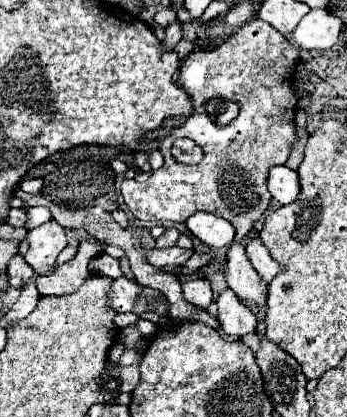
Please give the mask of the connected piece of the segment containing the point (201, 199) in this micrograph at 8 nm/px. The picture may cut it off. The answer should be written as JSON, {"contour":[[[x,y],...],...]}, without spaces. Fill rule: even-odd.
{"contour":[[[253,18],[242,25],[238,33],[228,37],[222,45],[218,45],[212,51],[200,51],[200,53],[190,53],[182,67],[180,67],[180,77],[178,85],[190,95],[194,113],[178,127],[170,129],[170,135],[160,143],[160,151],[164,155],[164,165],[144,181],[136,183],[134,179],[124,179],[122,183],[122,197],[128,209],[134,213],[136,219],[142,221],[174,221],[174,223],[184,223],[190,215],[196,211],[208,211],[218,217],[228,219],[234,229],[236,229],[236,239],[228,251],[228,259],[224,265],[226,281],[228,287],[238,295],[238,299],[254,303],[262,313],[266,313],[266,299],[268,299],[268,285],[260,281],[258,271],[250,265],[246,251],[244,251],[244,237],[250,233],[254,223],[262,217],[262,213],[268,207],[270,193],[266,189],[266,177],[268,177],[268,167],[272,165],[284,165],[290,153],[290,145],[294,141],[294,109],[296,109],[296,95],[292,91],[294,83],[294,73],[296,65],[300,59],[300,51],[276,29],[261,19]],[[266,67],[266,81],[262,81],[262,71]],[[210,99],[224,99],[224,101],[234,101],[240,107],[240,113],[236,119],[232,119],[228,125],[218,125],[216,123],[216,113],[206,113],[204,103]],[[178,137],[188,137],[196,145],[202,147],[204,159],[198,165],[182,165],[176,163],[170,155],[170,147]]]}

